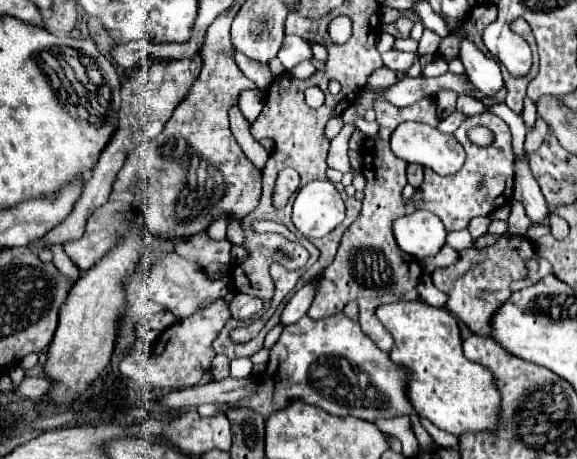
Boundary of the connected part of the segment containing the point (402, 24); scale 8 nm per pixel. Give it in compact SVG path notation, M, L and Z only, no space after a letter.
M401 17L396 22L394 22L394 29L392 29L392 25L384 25L382 29L386 31L386 33L390 33L390 35L394 35L396 38L408 38L410 37L411 30L413 28L413 22L410 20Z

